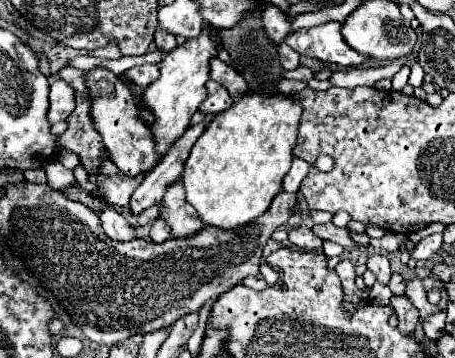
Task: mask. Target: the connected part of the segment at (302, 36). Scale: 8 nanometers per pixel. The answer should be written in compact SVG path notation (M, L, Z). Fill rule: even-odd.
M326 22L322 26L298 30L288 34L284 42L298 54L318 58L322 62L332 62L344 68L354 68L368 60L364 54L356 54L356 50L344 42L340 34L340 22Z

